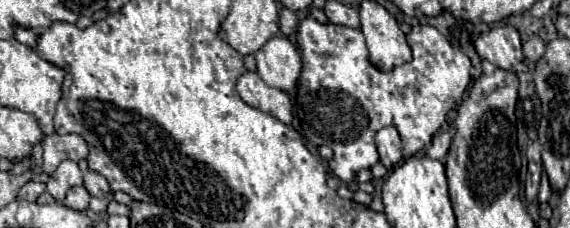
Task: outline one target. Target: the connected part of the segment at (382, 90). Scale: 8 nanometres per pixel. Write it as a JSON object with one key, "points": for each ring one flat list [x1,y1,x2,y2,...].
{"points":[[304,18,296,30,296,42,304,60,304,70,298,82,296,114,300,118,304,136,312,144,316,146,326,144,332,148,334,156,328,164,330,164,330,170,342,182,352,182,358,170,372,168,378,162,375,136,376,132,386,124,392,124,398,128,406,158,420,152,426,144,430,144,432,136,448,120,450,110,454,110,462,102,462,96,470,86,472,64,468,56,462,54,460,50,454,50,450,42,436,28,414,26,412,32,406,36,406,40,412,48,412,60,390,72,382,72,370,62,364,34,356,28,336,26,336,24,318,24,314,18]]}

